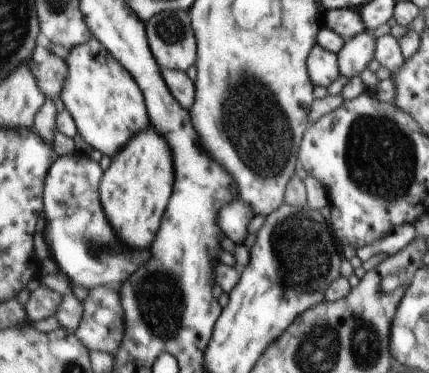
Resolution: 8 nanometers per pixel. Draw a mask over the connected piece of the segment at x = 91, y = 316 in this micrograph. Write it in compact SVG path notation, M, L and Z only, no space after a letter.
M96 287L81 302L83 317L74 333L90 350L114 354L120 346L124 311L117 292L117 287Z

